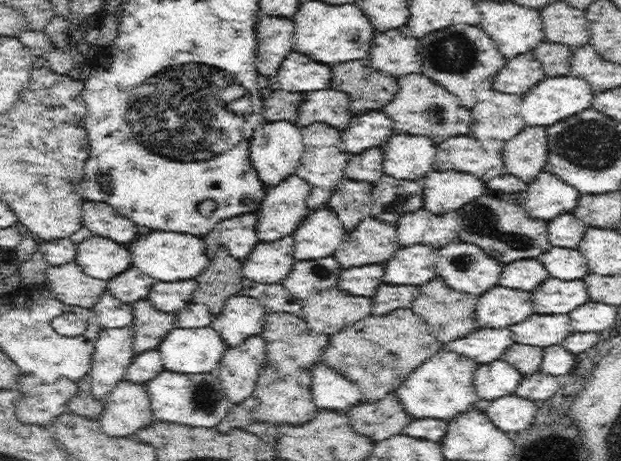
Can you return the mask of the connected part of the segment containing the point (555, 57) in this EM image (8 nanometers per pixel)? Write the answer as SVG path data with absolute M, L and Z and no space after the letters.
M541 42L532 51L549 77L569 75L573 48L562 43Z

